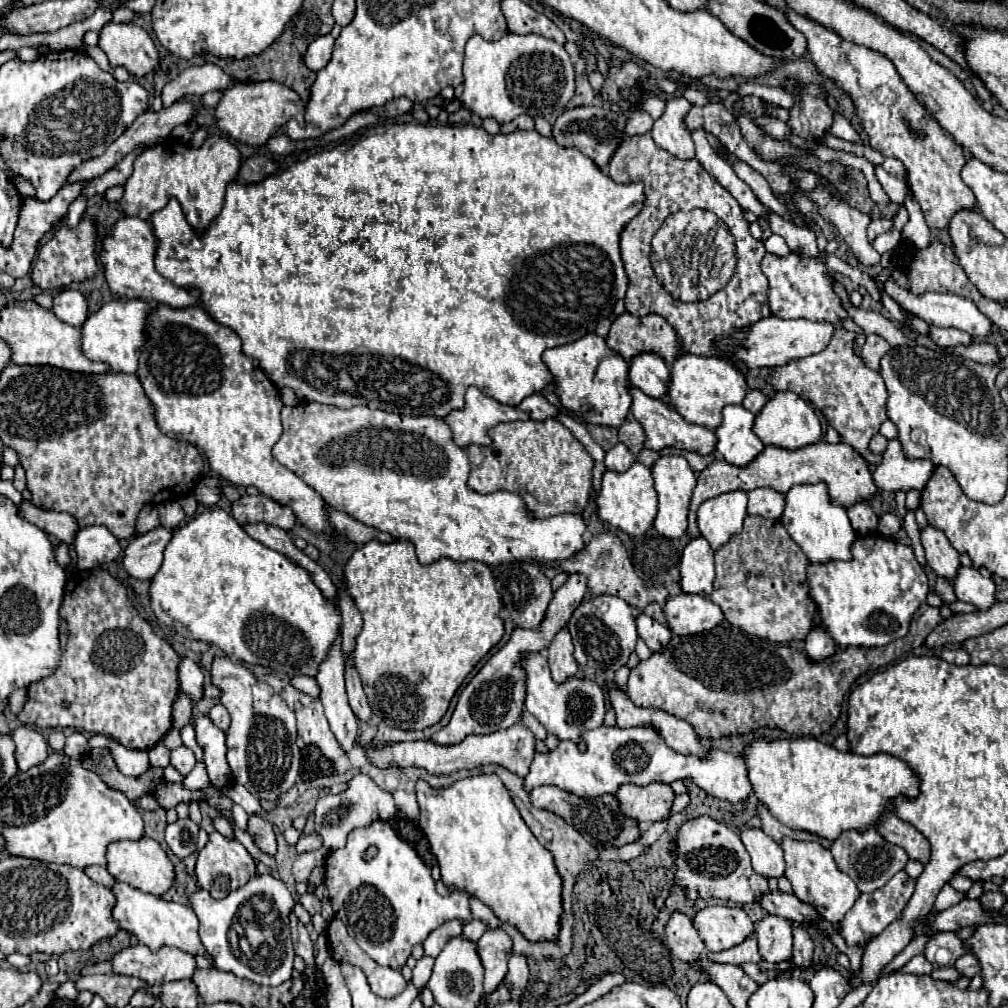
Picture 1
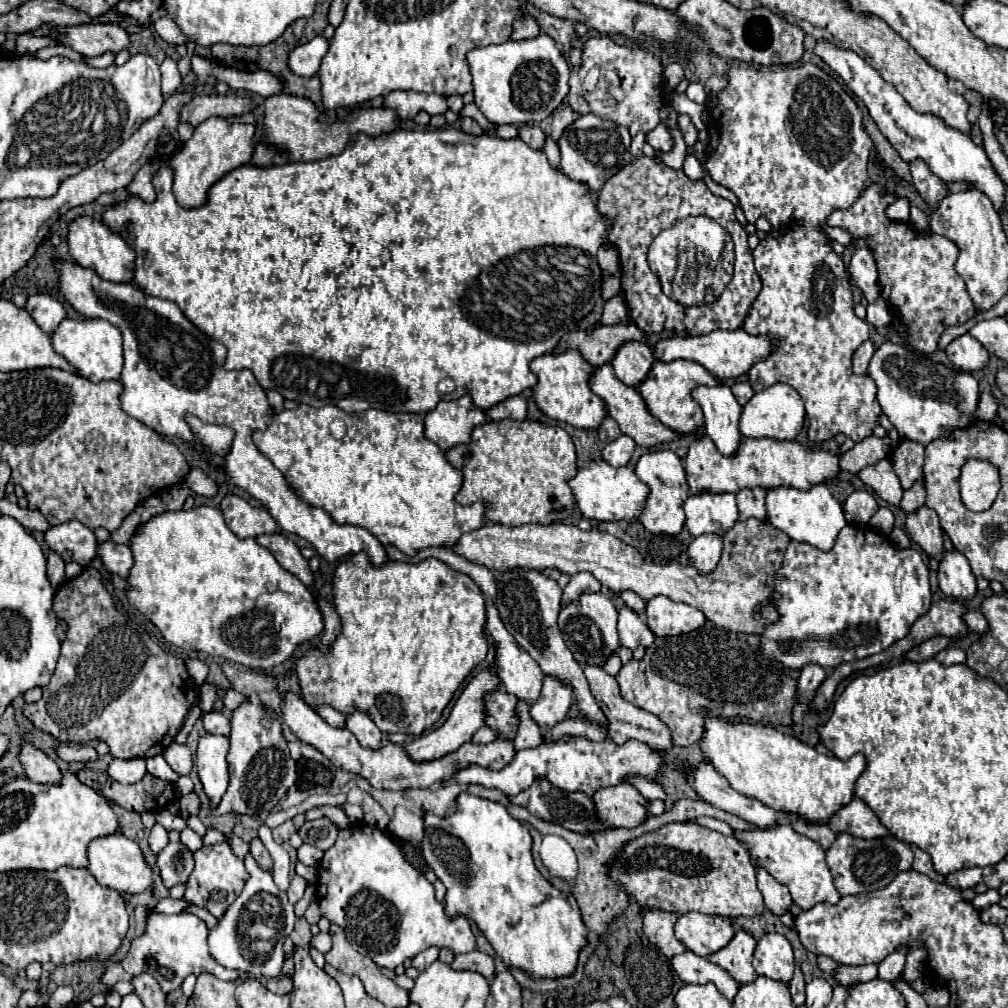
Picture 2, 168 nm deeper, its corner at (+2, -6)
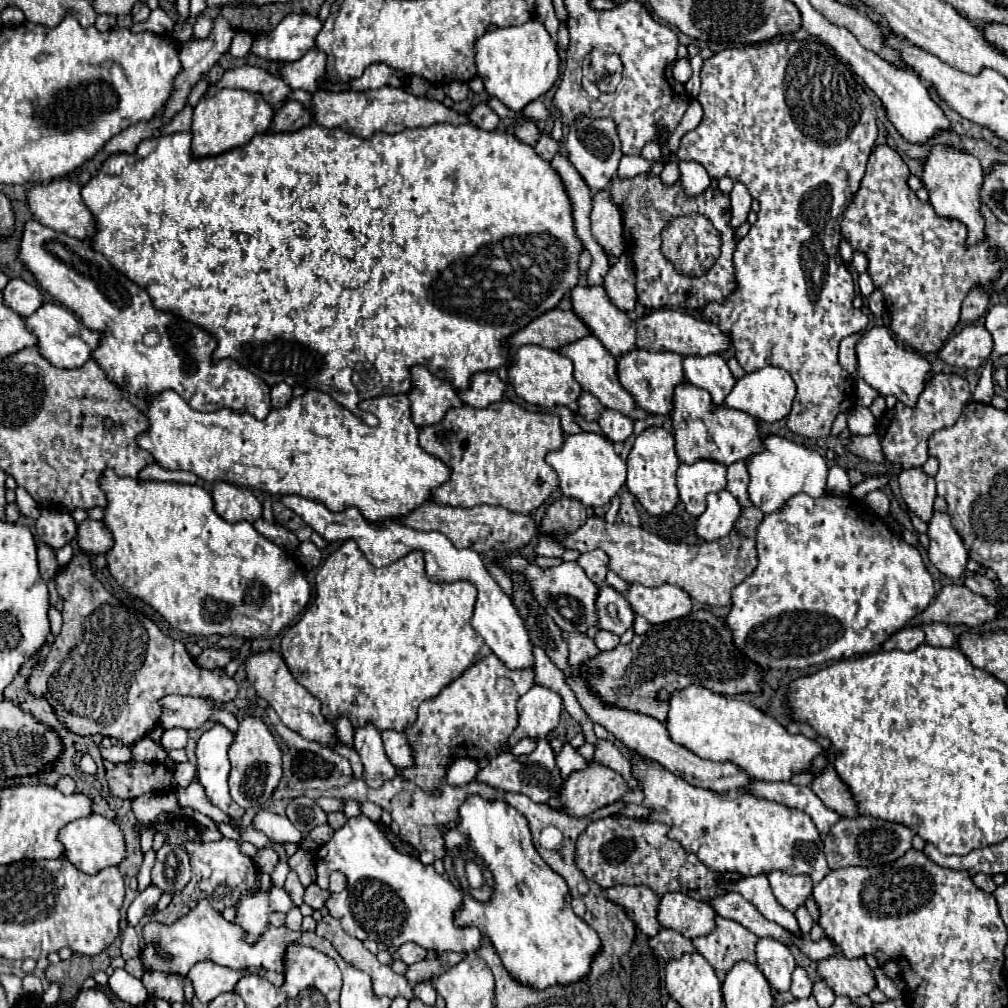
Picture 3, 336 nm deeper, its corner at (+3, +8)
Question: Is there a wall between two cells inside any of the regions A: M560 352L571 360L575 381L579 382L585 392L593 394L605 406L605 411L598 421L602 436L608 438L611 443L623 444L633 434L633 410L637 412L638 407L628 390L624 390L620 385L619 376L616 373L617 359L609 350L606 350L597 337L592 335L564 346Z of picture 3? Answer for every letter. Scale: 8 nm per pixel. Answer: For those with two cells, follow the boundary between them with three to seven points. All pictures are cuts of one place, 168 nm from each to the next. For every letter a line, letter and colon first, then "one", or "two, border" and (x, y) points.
A: two, border (605, 409), (607, 407), (616, 409), (632, 416)

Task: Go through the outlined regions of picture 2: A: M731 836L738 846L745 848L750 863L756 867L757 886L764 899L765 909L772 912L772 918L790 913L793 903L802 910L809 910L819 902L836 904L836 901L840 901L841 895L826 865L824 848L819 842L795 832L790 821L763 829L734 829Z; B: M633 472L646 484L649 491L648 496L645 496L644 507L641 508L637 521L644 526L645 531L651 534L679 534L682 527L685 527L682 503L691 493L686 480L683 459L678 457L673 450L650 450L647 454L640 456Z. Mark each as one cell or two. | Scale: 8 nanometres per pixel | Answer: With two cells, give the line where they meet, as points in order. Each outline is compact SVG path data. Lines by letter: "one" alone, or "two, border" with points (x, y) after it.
A: two, border (756, 868), (760, 867), (777, 881), (783, 883), (787, 887), (793, 902)
B: one

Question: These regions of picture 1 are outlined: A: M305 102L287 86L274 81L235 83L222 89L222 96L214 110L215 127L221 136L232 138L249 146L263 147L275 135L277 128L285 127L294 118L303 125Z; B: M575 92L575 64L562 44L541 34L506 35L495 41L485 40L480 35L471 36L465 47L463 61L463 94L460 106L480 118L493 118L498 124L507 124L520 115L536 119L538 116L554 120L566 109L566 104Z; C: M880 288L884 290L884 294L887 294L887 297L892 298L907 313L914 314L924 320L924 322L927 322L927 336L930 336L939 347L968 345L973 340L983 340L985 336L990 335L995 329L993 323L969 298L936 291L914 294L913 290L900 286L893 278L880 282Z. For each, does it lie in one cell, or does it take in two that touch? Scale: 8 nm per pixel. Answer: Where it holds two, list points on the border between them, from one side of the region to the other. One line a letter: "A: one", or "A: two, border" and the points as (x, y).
A: one
B: one
C: two, border (928, 323), (934, 323), (941, 327), (957, 327), (965, 331), (973, 339)

